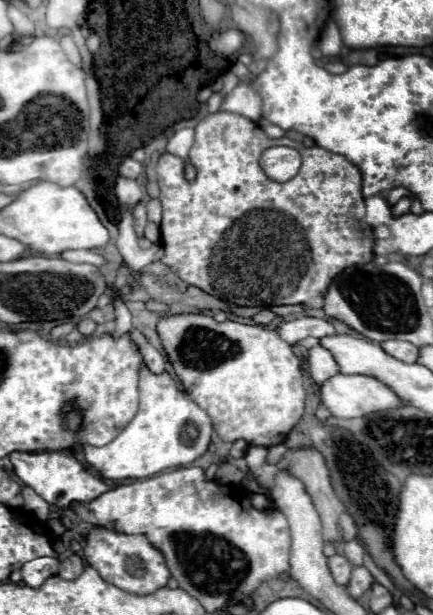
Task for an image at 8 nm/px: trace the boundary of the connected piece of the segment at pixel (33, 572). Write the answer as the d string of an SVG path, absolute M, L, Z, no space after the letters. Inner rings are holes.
M38 557L38 559L32 559L28 563L22 565L20 573L22 573L22 581L28 585L28 587L40 587L48 577L56 575L58 573L58 567L60 567L60 561L56 557Z

